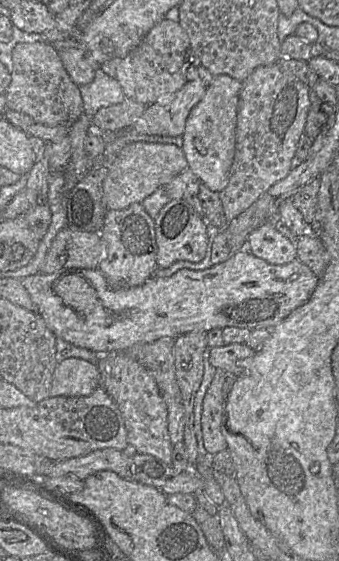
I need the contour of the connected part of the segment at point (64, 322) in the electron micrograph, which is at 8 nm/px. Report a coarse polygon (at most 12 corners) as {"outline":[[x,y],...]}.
{"outline":[[247,249],[114,289],[98,269],[21,280],[47,327],[99,355],[275,327],[320,277]]}

